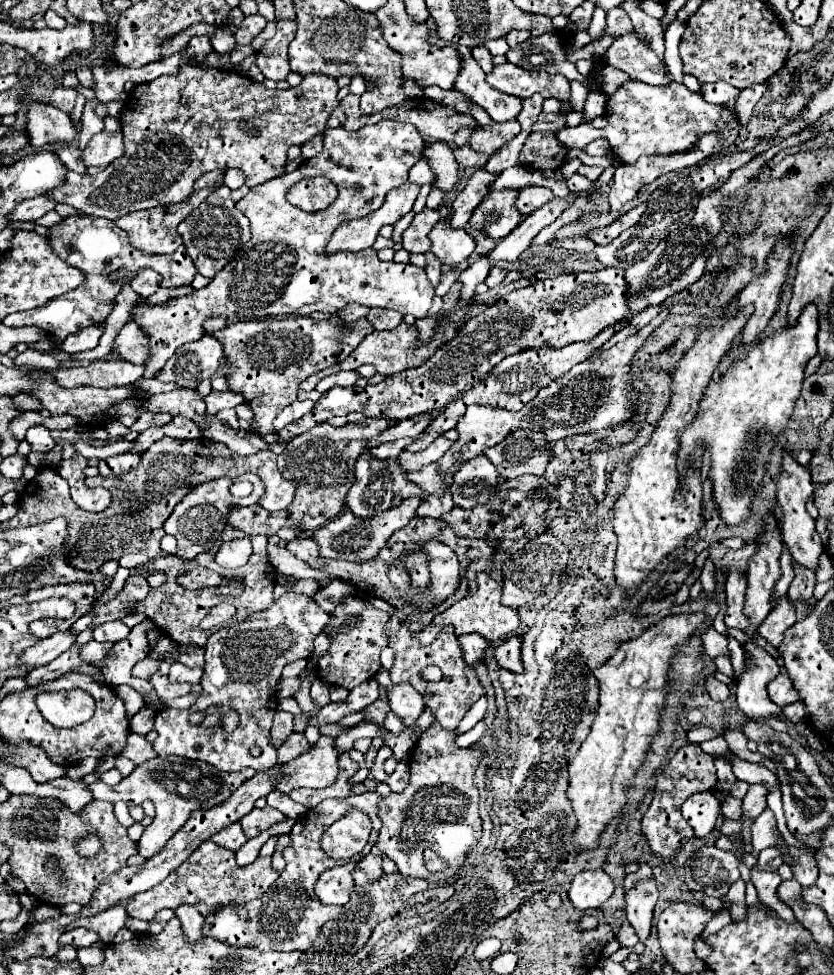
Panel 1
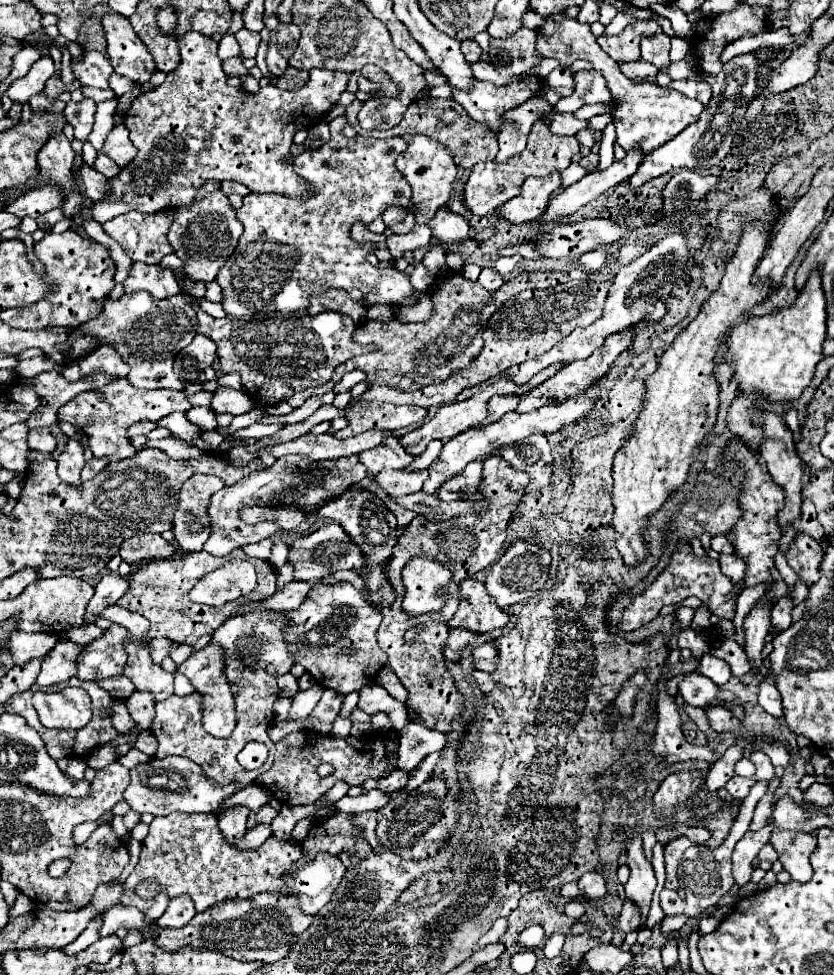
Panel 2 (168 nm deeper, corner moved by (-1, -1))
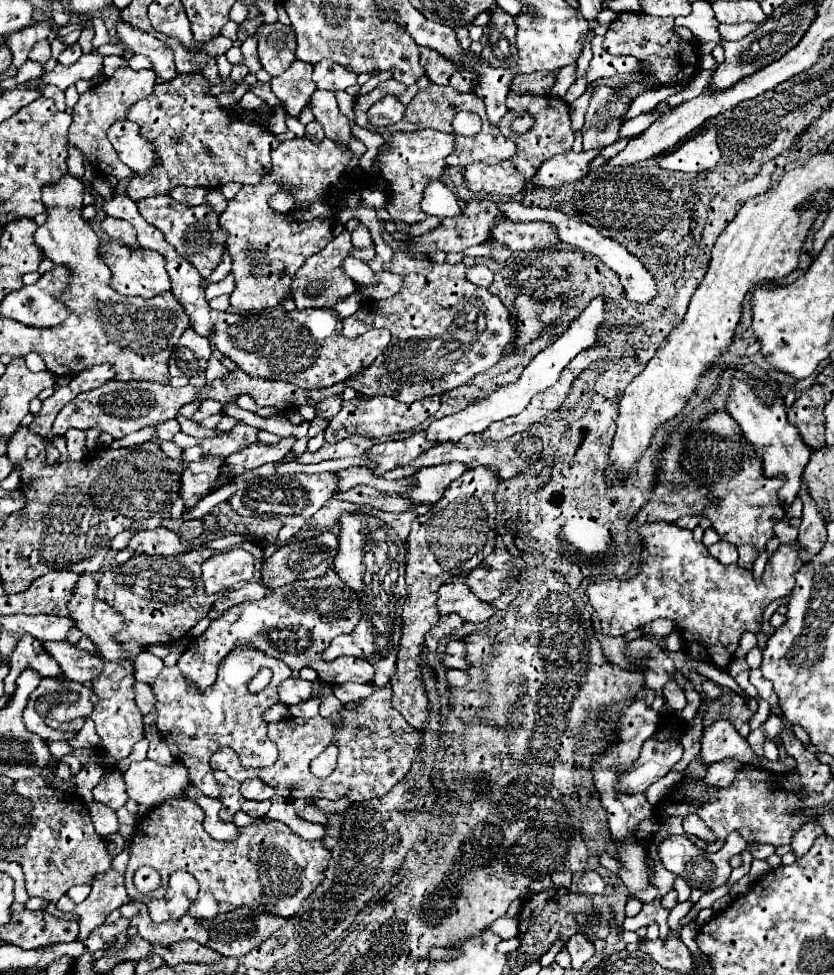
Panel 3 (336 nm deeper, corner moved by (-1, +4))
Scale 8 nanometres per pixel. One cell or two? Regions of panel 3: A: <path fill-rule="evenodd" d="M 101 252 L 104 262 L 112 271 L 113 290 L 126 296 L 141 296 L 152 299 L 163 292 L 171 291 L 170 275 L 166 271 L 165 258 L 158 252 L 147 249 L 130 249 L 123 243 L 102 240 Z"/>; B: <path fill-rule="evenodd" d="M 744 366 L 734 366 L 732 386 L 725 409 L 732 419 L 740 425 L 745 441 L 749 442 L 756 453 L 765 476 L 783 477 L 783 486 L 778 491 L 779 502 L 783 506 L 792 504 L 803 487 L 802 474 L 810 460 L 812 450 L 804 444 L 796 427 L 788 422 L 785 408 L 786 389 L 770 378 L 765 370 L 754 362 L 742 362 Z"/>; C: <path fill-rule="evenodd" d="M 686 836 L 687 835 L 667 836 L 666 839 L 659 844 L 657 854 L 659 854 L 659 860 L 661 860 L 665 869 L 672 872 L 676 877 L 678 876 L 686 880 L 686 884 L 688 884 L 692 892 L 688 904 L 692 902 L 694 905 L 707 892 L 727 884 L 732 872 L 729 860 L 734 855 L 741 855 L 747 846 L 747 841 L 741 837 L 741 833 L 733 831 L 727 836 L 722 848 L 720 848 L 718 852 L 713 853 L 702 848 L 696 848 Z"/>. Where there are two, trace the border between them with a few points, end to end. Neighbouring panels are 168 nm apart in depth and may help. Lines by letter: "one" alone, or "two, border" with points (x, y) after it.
A: one
B: one
C: one

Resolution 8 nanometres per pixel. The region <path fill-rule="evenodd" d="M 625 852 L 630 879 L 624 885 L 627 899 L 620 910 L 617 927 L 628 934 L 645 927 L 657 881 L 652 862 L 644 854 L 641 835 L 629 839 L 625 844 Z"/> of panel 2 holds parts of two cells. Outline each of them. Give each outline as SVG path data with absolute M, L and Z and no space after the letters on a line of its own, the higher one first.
M635 835L625 844L627 865L630 869L630 879L624 885L626 898L630 898L641 909L642 924L645 927L649 914L652 894L656 887L656 876L652 869L652 862L648 861L644 854L643 840L641 835Z
M630 898L624 900L623 907L617 920L617 927L622 929L625 934L637 931L641 928L642 913L640 907Z

